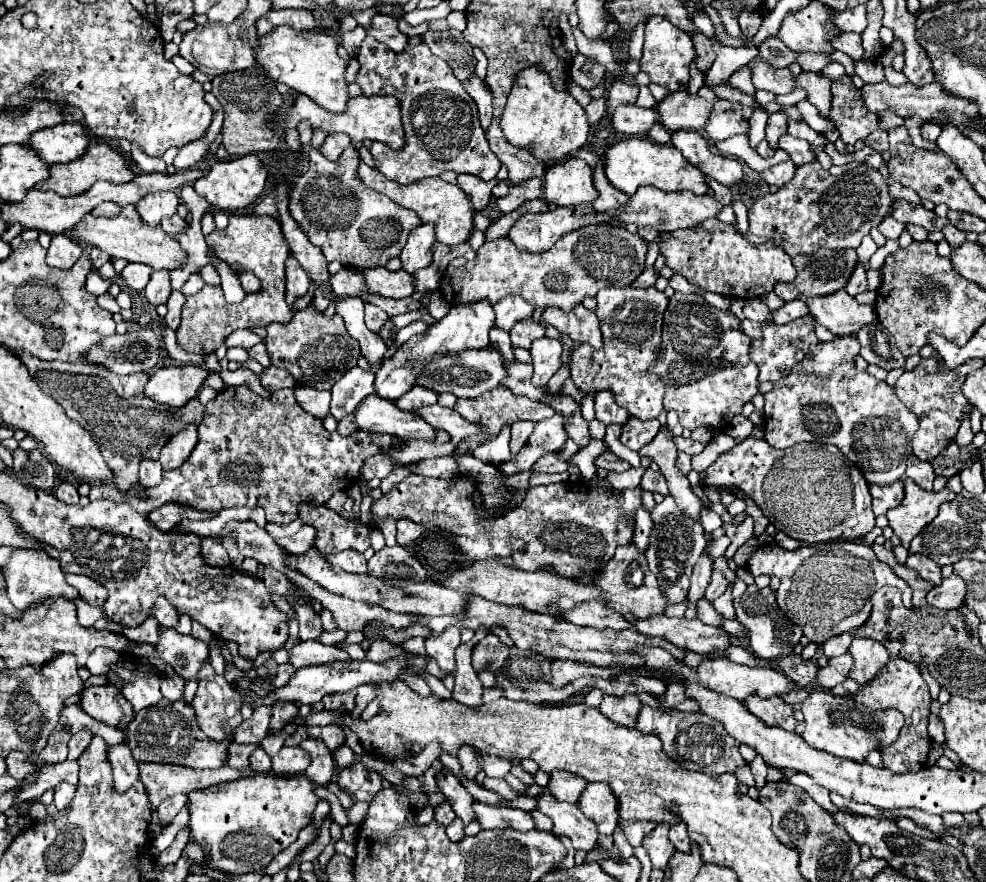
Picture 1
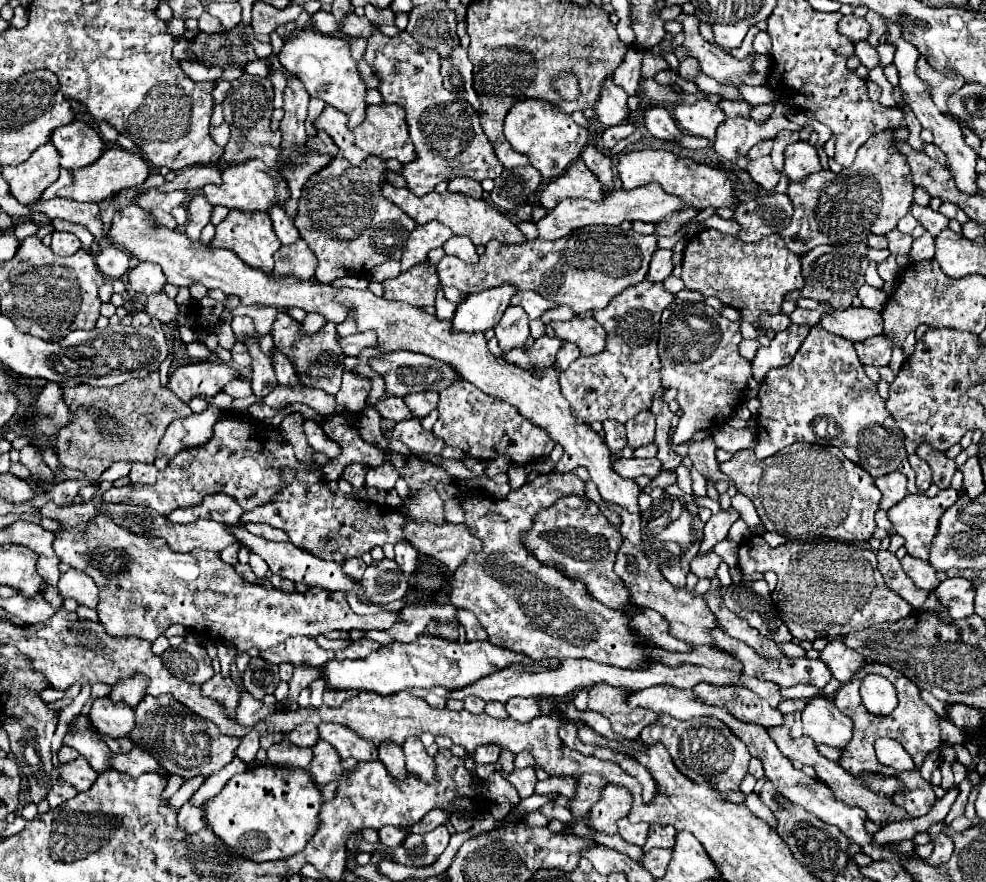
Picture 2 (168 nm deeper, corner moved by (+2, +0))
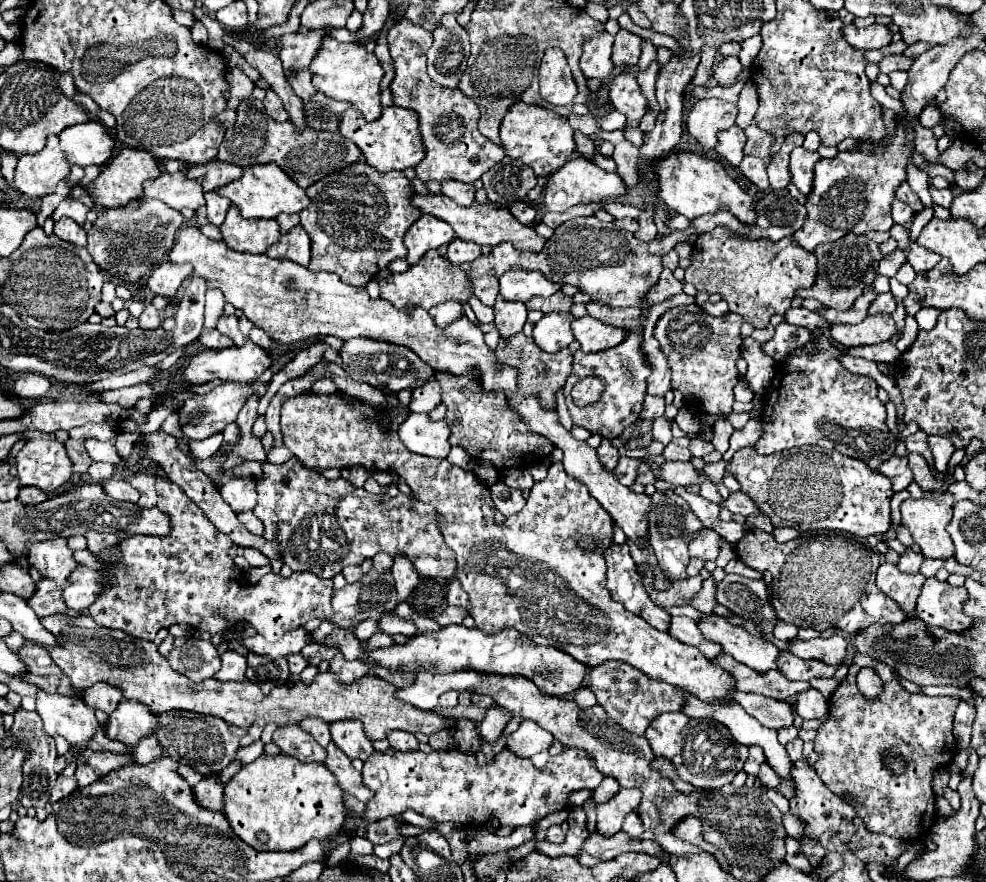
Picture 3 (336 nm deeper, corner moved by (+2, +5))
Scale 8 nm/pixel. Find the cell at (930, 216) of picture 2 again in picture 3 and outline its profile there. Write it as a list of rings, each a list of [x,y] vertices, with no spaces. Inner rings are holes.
[[[903,182],[903,186],[899,186],[899,190],[897,190],[897,198],[899,198],[901,202],[909,204],[909,206],[913,208],[915,214],[919,214],[919,212],[925,210],[925,204],[919,200],[919,196],[911,190],[911,186],[909,186],[907,182]]]

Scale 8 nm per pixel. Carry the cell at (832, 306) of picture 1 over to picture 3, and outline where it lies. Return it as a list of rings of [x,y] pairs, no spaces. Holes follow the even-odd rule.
[[[869,314],[859,324],[831,324],[831,338],[843,346],[861,346],[885,342],[895,334],[895,324],[889,314]]]

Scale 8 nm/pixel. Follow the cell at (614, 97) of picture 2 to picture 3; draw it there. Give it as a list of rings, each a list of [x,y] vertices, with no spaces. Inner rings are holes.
[[[601,34],[599,38],[587,40],[587,46],[583,46],[583,58],[579,60],[579,66],[587,78],[607,78],[615,64],[611,60],[611,46],[613,46],[613,36],[611,34]]]

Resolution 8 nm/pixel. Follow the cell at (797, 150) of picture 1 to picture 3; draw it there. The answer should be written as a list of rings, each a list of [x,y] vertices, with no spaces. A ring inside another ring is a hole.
[[[803,146],[795,148],[791,152],[791,164],[789,164],[789,172],[791,172],[791,182],[801,190],[801,194],[809,194],[811,192],[811,182],[813,182],[813,166],[821,156],[817,152],[805,150]]]

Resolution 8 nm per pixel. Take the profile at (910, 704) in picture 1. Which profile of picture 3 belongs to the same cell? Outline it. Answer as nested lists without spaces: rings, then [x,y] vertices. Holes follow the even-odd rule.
[[[855,654],[853,664],[849,666],[847,678],[839,684],[839,688],[833,692],[829,702],[831,702],[829,704],[831,706],[829,720],[825,720],[819,726],[817,738],[815,738],[815,754],[819,756],[815,762],[815,770],[817,770],[819,778],[829,786],[831,792],[835,792],[835,794],[847,792],[853,796],[853,800],[855,800],[853,806],[871,832],[887,834],[887,836],[893,836],[899,840],[915,840],[915,838],[927,834],[929,828],[935,824],[935,794],[931,788],[933,772],[941,766],[947,766],[953,760],[953,756],[957,754],[957,744],[953,738],[953,714],[959,704],[959,698],[949,698],[949,696],[929,698],[925,694],[909,694],[901,686],[899,678],[897,678],[895,670],[891,670],[891,666],[877,662],[869,656]],[[863,666],[871,666],[885,684],[883,694],[875,702],[867,700],[857,690],[855,676]],[[883,750],[893,750],[907,760],[909,768],[903,776],[889,776],[889,770],[881,764]]]

